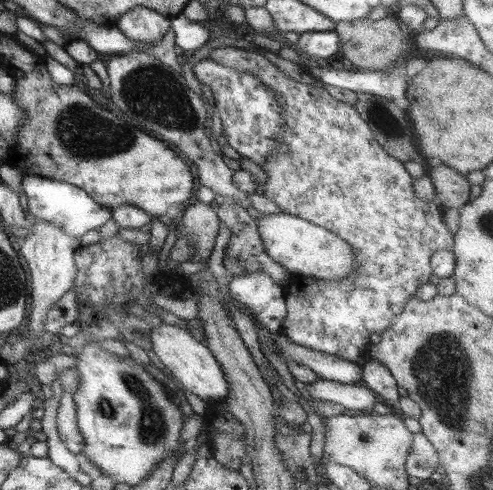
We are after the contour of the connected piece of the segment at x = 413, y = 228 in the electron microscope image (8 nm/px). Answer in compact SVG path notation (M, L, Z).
M220 46L220 48L214 48L214 50L210 52L209 59L214 63L226 65L226 67L238 69L240 71L250 71L250 73L254 73L266 87L272 89L272 91L276 91L275 97L281 105L283 119L283 130L280 131L280 133L282 133L282 144L278 144L278 148L276 148L274 152L268 154L266 164L262 164L261 166L264 172L266 172L266 182L260 186L259 192L270 198L272 202L278 204L282 212L297 217L299 216L304 220L309 220L312 224L317 224L340 236L340 238L344 239L344 241L350 245L350 249L354 251L355 270L351 273L350 277L344 280L320 280L314 277L304 277L303 275L292 276L290 281L285 285L284 299L286 299L286 318L282 320L282 326L280 326L279 332L288 336L292 342L300 344L300 346L356 363L357 358L360 358L362 353L365 352L365 348L370 346L370 334L372 332L380 333L386 331L386 329L392 325L392 322L394 322L394 317L402 312L402 309L406 306L406 301L417 292L418 287L429 282L428 279L433 274L430 259L434 252L440 249L452 250L452 245L454 245L454 234L450 232L444 220L444 208L436 205L434 202L426 202L426 200L422 200L414 194L414 185L412 185L413 178L408 171L406 171L404 163L390 156L390 153L382 148L382 145L375 139L369 125L360 117L359 112L354 109L353 105L336 100L324 88L324 84L320 81L309 78L305 73L303 73L299 79L290 78L290 76L286 75L275 64L269 62L262 54L234 48L234 46Z

